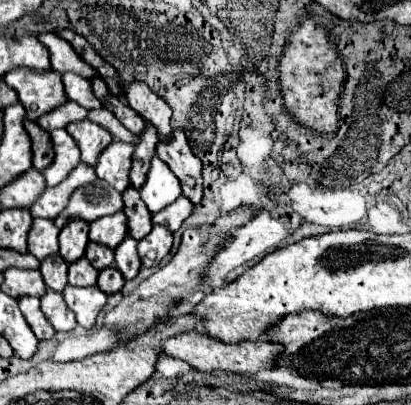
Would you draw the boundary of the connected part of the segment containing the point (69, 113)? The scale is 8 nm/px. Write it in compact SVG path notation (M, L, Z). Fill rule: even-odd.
M67 101L65 105L61 105L59 109L51 111L51 113L45 113L37 125L45 131L51 131L51 129L61 129L61 127L67 127L69 123L75 123L75 121L83 121L87 117L87 109L83 109L81 105L75 105L73 101Z

